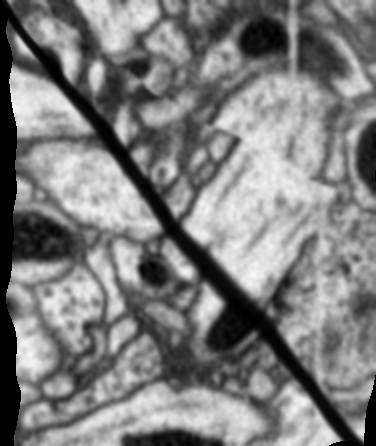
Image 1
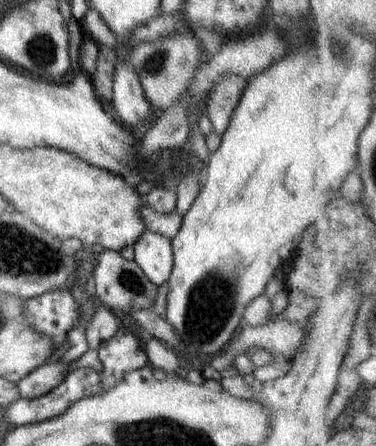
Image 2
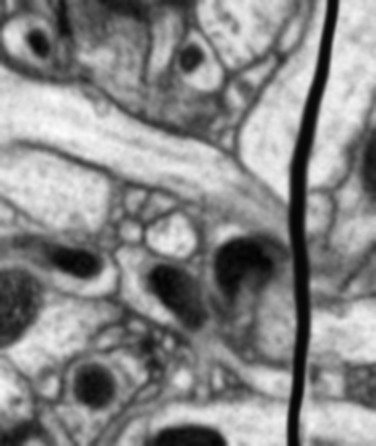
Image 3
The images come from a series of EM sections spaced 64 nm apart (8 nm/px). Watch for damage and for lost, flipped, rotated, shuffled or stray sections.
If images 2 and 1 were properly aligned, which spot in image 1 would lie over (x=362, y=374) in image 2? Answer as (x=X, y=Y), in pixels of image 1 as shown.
(x=359, y=398)

